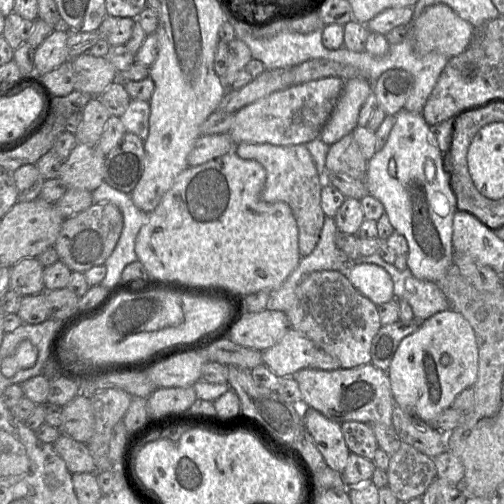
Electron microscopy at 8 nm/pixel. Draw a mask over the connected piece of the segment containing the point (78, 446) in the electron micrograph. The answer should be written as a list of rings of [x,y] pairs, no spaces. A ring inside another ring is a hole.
[[[60,434],[53,445],[71,474],[95,473],[95,464],[85,443]]]

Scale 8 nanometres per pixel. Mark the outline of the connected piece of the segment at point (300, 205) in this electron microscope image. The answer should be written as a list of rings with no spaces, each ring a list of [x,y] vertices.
[[[240,143],[234,151],[242,159],[256,160],[263,165],[266,181],[261,193],[262,200],[268,203],[282,201],[290,206],[298,226],[300,255],[309,255],[317,245],[326,215],[321,207],[321,189],[325,181],[319,175],[306,145]]]

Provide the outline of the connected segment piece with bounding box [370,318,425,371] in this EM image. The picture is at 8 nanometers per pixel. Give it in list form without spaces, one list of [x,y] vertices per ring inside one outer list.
[[[398,320],[392,324],[382,325],[371,343],[371,364],[387,371],[401,340],[414,333],[425,320]]]

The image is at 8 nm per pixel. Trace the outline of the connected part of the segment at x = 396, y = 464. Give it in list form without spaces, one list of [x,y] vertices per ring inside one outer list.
[[[407,443],[390,456],[386,470],[388,487],[400,503],[422,497],[436,478],[433,458],[419,452]]]

